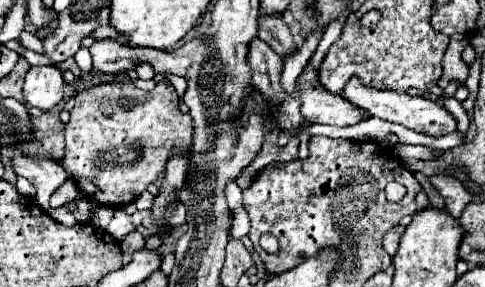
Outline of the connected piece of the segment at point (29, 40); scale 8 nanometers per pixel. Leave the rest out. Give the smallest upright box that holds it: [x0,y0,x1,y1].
[18,32,42,52]

